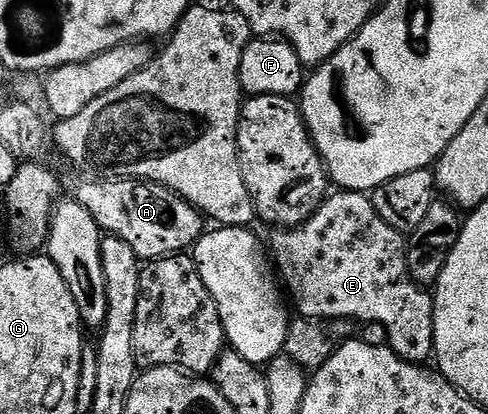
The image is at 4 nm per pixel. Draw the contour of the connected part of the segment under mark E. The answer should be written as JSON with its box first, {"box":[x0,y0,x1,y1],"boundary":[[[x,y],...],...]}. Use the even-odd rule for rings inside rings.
{"box":[271,189,435,364],"boundary":[[[341,189],[336,193],[305,223],[278,230],[273,239],[271,259],[295,311],[297,306],[296,314],[307,319],[351,319],[361,325],[378,323],[387,329],[388,346],[400,359],[428,364],[435,345],[433,297],[411,277],[406,236],[379,217],[366,192]]]}

